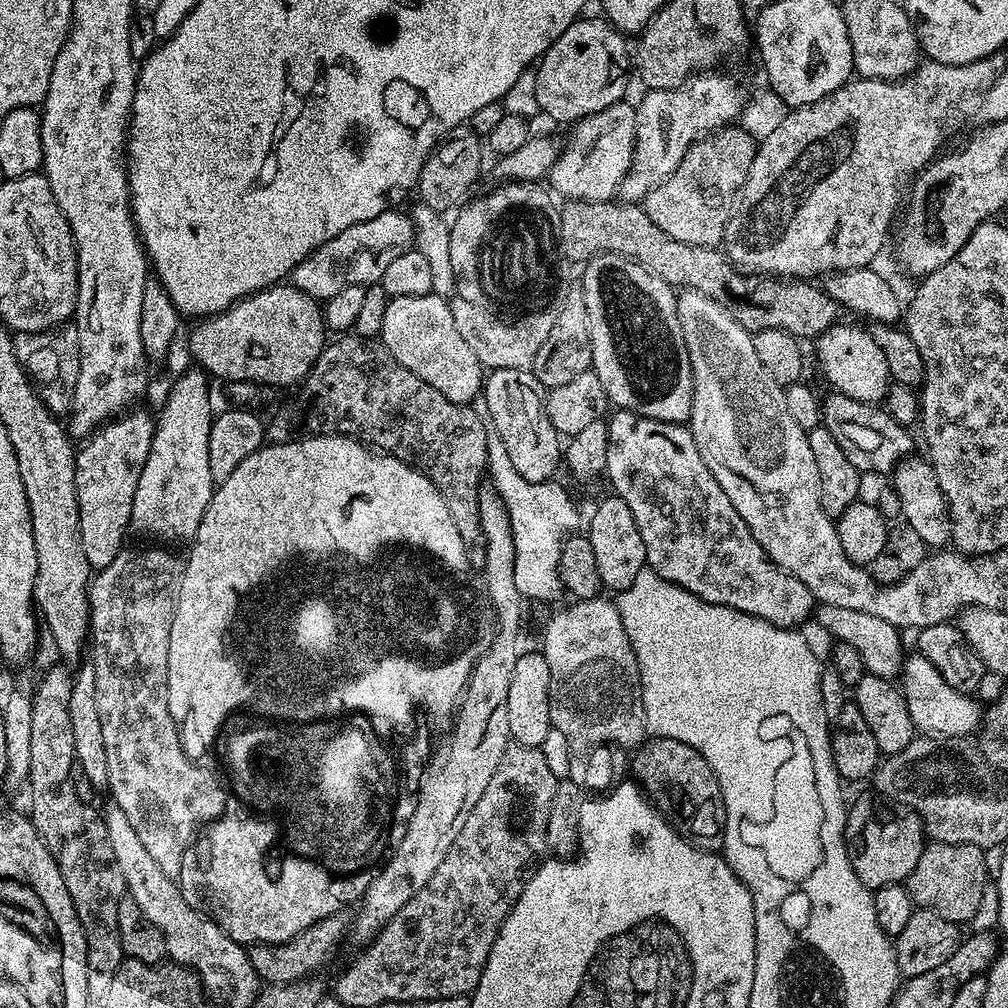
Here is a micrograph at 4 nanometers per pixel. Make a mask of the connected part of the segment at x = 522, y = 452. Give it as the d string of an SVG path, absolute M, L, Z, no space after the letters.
M526 368L518 370L491 369L487 373L482 389L483 400L485 406L488 407L487 415L490 417L491 427L494 429L495 435L496 432L500 435L499 447L506 450L510 463L514 465L514 470L518 470L518 474L522 474L522 478L526 478L526 482L542 482L553 479L557 475L556 467L561 467L562 464L562 437L554 430L554 426L546 414L546 390L538 382L534 373Z

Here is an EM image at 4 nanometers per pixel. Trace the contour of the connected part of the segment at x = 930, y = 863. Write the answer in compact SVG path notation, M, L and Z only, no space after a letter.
M929 843L906 881L913 905L934 910L934 914L942 914L942 918L955 924L967 925L977 913L978 906L982 905L983 892L990 887L984 856L985 849L978 846Z

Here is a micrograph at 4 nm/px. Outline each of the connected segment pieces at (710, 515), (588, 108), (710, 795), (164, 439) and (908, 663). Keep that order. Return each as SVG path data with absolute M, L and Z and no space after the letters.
M627 410L613 411L607 417L606 423L608 445L606 446L604 472L606 477L608 476L609 482L612 483L611 491L624 499L626 506L630 506L630 514L634 514L634 522L638 522L638 534L642 534L642 546L646 546L647 567L657 572L662 578L666 578L666 582L674 582L678 586L682 586L682 590L694 594L699 600L745 612L754 618L762 618L779 628L799 629L801 627L799 624L807 616L809 619L813 615L814 601L810 590L806 590L806 586L802 586L802 582L798 582L798 578L794 578L789 572L782 570L774 561L765 556L762 546L758 546L754 534L750 534L750 526L746 526L746 522L742 522L742 514L738 514L738 510L732 505L730 498L726 498L726 490L722 490L722 486L718 486L718 482L714 482L714 474L710 474L706 462L702 462L702 454L698 454L698 446L687 427L679 424L667 424L661 420L651 420Z
M607 19L576 20L535 65L538 106L552 120L575 122L624 99L630 75L630 44Z
M648 738L635 749L630 772L653 808L686 840L697 846L716 846L723 841L726 806L714 770L686 742L674 738Z
M192 366L189 372L184 372L173 383L168 390L168 401L165 402L163 408L159 409L158 415L155 417L156 433L152 436L152 445L150 446L150 454L146 458L146 466L142 466L142 478L138 478L138 490L134 490L134 506L132 507L131 527L136 528L144 536L149 536L152 542L168 542L164 540L185 540L191 541L195 537L198 526L202 522L202 518L206 514L206 506L212 501L214 491L214 481L210 474L210 426L214 419L214 411L212 412L212 400L208 397L209 377L205 375L199 367Z
M912 654L905 659L904 667L900 669L898 687L904 694L904 701L910 710L910 718L917 733L931 734L936 738L968 738L981 727L982 708L980 712L980 704L976 698L969 693L954 690L954 686L949 686L946 678L942 678L942 674L934 670L933 663L922 655Z

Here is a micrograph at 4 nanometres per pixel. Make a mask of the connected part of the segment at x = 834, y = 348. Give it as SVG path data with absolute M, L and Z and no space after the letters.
M837 322L815 337L816 358L824 370L824 376L835 391L846 394L858 402L879 405L888 395L890 377L886 366L886 354L874 342L867 327Z

